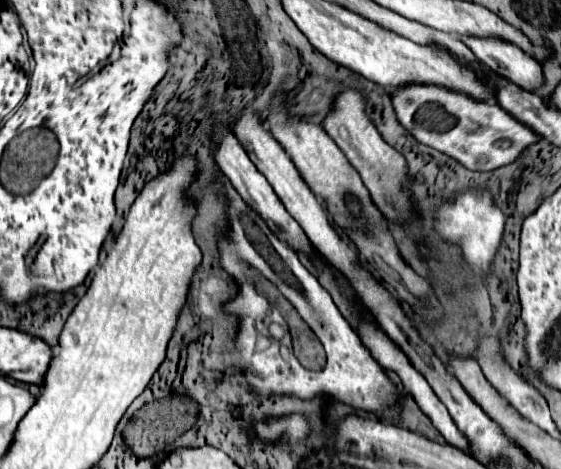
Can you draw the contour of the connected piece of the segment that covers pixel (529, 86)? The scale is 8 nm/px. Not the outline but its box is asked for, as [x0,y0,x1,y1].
[459,36,545,92]

